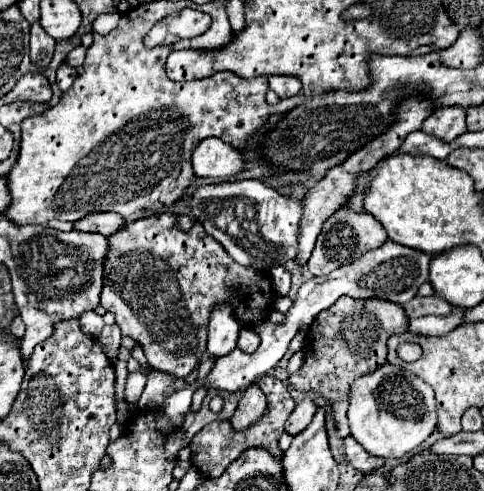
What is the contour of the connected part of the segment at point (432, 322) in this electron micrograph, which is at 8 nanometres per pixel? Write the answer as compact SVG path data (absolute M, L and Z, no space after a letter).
M454 307L448 317L418 317L418 319L410 319L408 331L416 333L416 335L440 337L440 335L446 335L448 331L452 331L454 327L458 327L458 323L462 323L462 309Z

